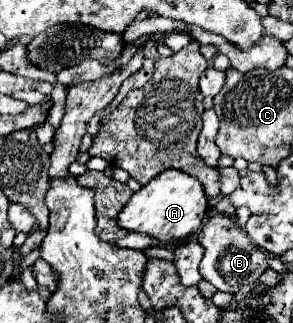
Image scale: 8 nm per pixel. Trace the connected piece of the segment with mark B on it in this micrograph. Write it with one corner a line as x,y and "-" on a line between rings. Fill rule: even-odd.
213,215
213,217
205,219
205,223
197,235
197,243
201,243
201,247
205,249
199,271
201,271
203,279
207,279
217,291
237,293
241,287
255,283
259,279
259,275
267,271
267,261
271,255
261,251
249,239
249,235
245,235
245,229
237,225
235,217

